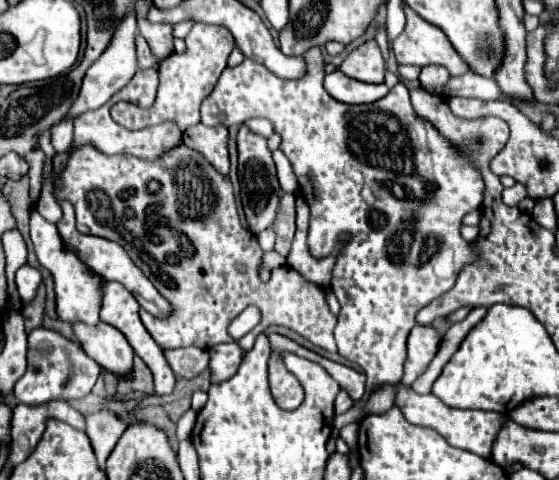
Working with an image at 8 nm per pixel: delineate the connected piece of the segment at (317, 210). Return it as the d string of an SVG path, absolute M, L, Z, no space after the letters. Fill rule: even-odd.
M314 46L304 52L304 62L306 74L302 78L284 80L266 66L246 58L236 68L226 68L220 74L212 94L202 102L200 114L204 126L232 126L246 122L248 118L270 120L274 132L282 138L280 150L290 160L298 178L300 196L308 200L310 206L310 254L324 258L342 244L336 256L330 284L340 302L334 338L338 344L338 354L350 362L356 362L364 370L366 392L348 412L336 414L334 430L340 430L346 424L358 422L358 414L364 414L366 398L374 386L400 382L402 364L406 360L406 338L416 324L416 312L434 298L448 292L454 286L458 270L476 258L470 244L460 236L460 226L462 216L480 206L484 182L480 174L464 160L458 148L450 146L434 126L414 114L408 90L402 82L398 82L378 102L358 106L342 104L334 100L322 86L326 76L322 48ZM410 222L416 224L412 236ZM340 236L346 236L346 240L340 242ZM442 264L452 266L448 274L442 272Z

